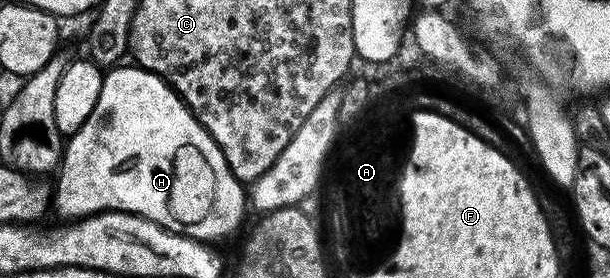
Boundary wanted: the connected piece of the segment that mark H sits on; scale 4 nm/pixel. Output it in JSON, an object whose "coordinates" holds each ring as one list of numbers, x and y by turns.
{"coordinates":[[120,64,104,73,101,96,97,96,97,108,93,108,89,120,81,124,79,131,66,139,61,165,57,170,59,183,54,183,53,186,54,213,59,213,63,217,60,219,63,220,78,220,88,218,91,214,102,214,105,210,122,210,124,214,136,214,153,220,158,226,164,226,166,230,172,230,175,234,183,234,189,240,208,244,214,243,214,238,223,238,226,234,233,233,242,224,243,213,249,210,249,198,245,193,244,183,233,176,221,148,211,139,207,129,193,117,191,109,184,104,183,99,153,72,143,69,138,64,127,65]]}

